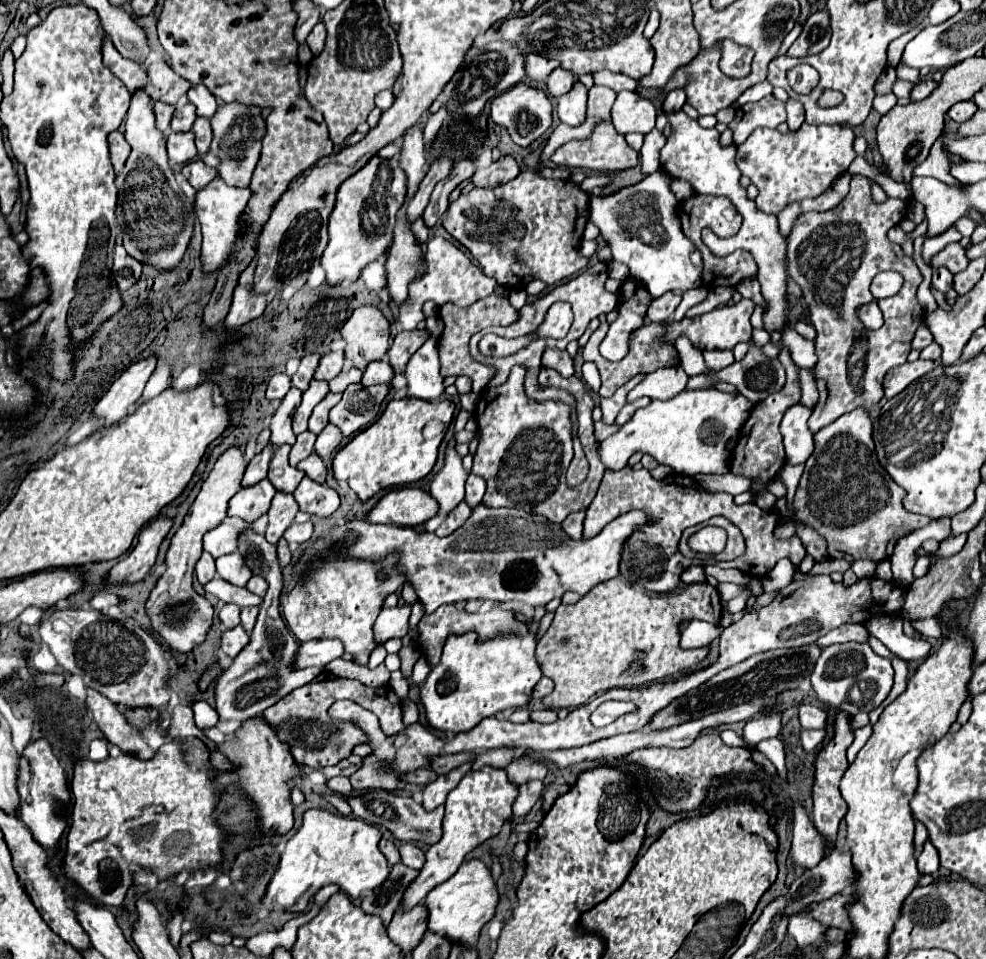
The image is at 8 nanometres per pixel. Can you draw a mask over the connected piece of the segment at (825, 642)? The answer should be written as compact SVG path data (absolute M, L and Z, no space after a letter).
M847 623L847 625L841 625L841 627L829 631L829 633L823 635L821 639L817 639L817 645L829 647L829 645L833 645L833 643L845 643L845 641L867 643L867 641L869 641L869 631L867 631L863 625L859 625L859 623L855 623L855 625Z

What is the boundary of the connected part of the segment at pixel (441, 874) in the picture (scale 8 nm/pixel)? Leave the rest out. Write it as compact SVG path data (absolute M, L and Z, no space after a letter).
M483 767L481 771L467 773L459 785L447 795L445 803L445 819L443 819L443 837L439 843L431 845L425 853L425 865L421 867L417 879L409 883L409 887L403 893L401 903L397 909L409 911L415 905L419 905L431 889L435 889L439 883L447 881L455 875L459 865L463 863L463 857L483 843L485 839L499 833L501 825L511 817L511 805L517 797L517 787L507 781L505 769L491 769Z

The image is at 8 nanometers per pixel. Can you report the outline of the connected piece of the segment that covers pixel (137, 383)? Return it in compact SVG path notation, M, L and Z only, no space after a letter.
M155 357L131 363L109 387L109 391L97 401L93 407L93 417L103 419L101 427L115 425L131 413L135 401L143 393L143 387L155 369L155 363Z

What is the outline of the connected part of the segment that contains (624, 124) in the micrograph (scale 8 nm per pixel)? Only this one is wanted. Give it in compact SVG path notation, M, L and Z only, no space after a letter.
M621 91L611 109L613 127L619 133L649 133L655 127L657 107L635 91Z

